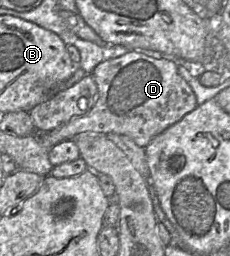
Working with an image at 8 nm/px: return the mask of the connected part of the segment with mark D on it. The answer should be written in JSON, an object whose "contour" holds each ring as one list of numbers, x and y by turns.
{"contour":[[129,50,124,55,105,59,91,74,98,88,98,99,94,107,54,130,36,131,33,134,47,149,88,132,126,135,145,148,154,137,198,106,196,96,180,76,177,64,147,56,138,50]]}

